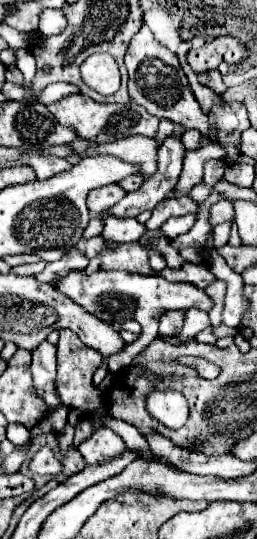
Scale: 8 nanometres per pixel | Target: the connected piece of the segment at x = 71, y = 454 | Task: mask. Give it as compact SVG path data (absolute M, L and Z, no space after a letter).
M74 444L68 448L66 454L62 454L62 462L64 462L64 472L62 472L60 476L54 476L56 482L64 482L64 480L68 480L72 474L80 472L80 470L86 466L84 456L80 456L80 452L76 450Z

